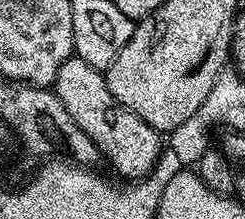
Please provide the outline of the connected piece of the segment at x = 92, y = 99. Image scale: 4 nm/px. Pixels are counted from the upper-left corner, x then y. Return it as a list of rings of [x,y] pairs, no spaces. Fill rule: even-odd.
[[[72,55],[61,63],[61,71],[57,71],[53,92],[61,99],[61,107],[73,119],[73,123],[99,149],[99,156],[108,161],[123,177],[131,179],[146,179],[151,176],[155,166],[159,164],[161,152],[160,134],[156,133],[145,119],[133,115],[128,109],[122,109],[109,95],[106,76],[100,70],[93,68],[85,59]]]

